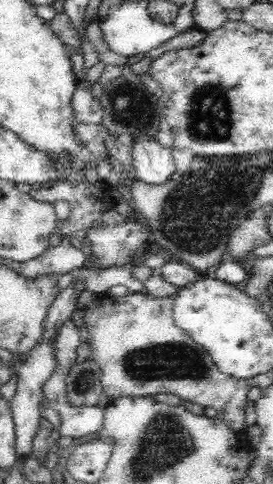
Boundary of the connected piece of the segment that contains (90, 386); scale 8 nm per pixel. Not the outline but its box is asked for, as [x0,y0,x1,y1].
[65,360,103,406]

